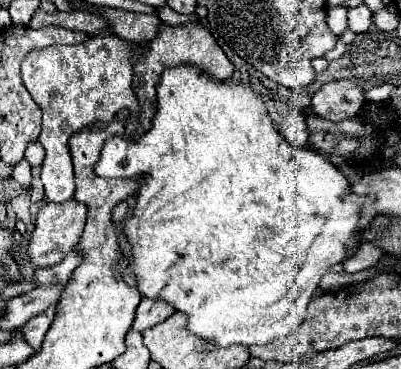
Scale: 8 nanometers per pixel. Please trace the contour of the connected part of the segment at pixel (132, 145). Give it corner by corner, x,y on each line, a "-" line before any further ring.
180,64
176,68
168,68
162,72
162,78
156,86
156,100
158,100
158,106
152,118
152,128
138,140
110,136
104,142
100,158
94,166
94,172
100,178
122,178
122,180
134,180
138,184
136,194
134,194
136,204
130,216
124,220
124,230
122,230
122,236
128,248
120,252
112,270
128,286
134,286
140,292
140,296
164,300
176,312
186,314
188,316
186,330
208,344
222,346
222,348
234,346
234,344
254,346
254,344
268,344
274,338
282,338
296,332
306,316
308,302
318,292
318,282
322,274
328,272
334,264
342,264
348,258
350,248
360,246
360,240
354,234
354,228
360,220
362,204
370,198
350,194
350,182
326,158
322,158
320,154
308,148
298,148
290,144
284,136
280,136
278,128
274,126
266,110
264,100
248,84
234,82
234,80
214,80
210,74
202,72
202,68
198,68
196,64

